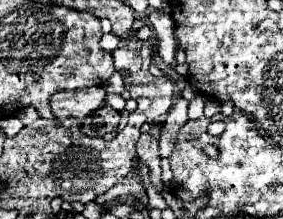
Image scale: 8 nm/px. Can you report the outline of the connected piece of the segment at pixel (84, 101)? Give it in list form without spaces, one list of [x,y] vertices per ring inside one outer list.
[[[92,86],[84,90],[74,90],[74,92],[56,92],[50,98],[50,108],[56,120],[66,120],[68,116],[74,118],[84,118],[92,110],[98,110],[104,106],[104,88],[102,86]]]

